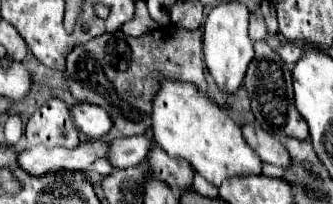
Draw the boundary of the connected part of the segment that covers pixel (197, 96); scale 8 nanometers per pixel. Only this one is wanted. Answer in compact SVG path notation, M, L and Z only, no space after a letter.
M168 79L160 83L152 105L152 135L170 157L186 159L192 169L214 187L220 187L220 183L230 177L262 173L262 161L244 141L242 129L224 109L210 101L208 95L196 91L194 85Z

